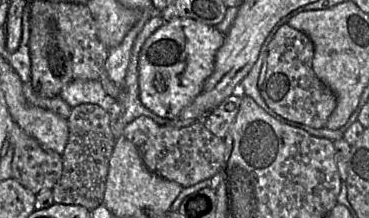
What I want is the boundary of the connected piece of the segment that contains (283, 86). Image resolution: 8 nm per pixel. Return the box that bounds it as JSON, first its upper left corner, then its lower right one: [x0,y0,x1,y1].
[258,25,336,129]

